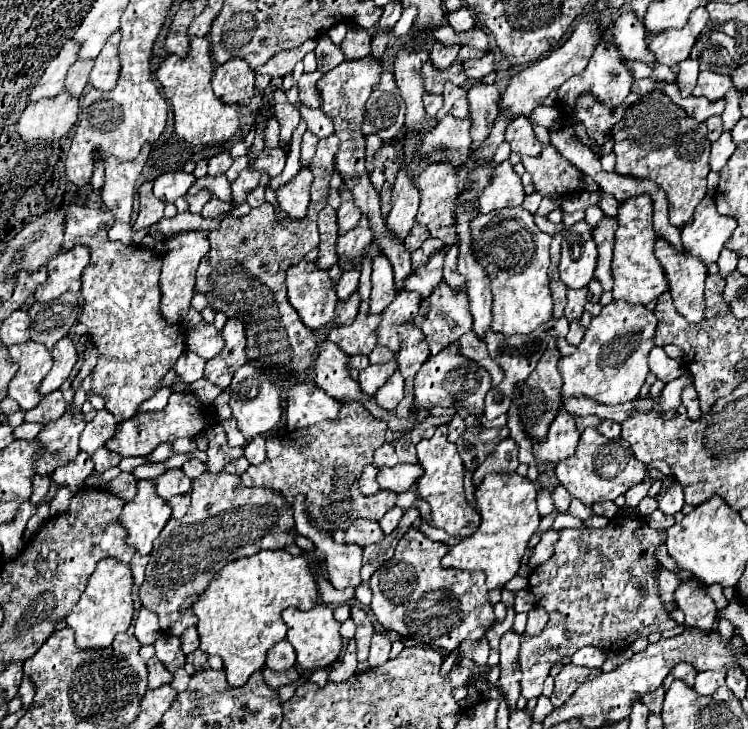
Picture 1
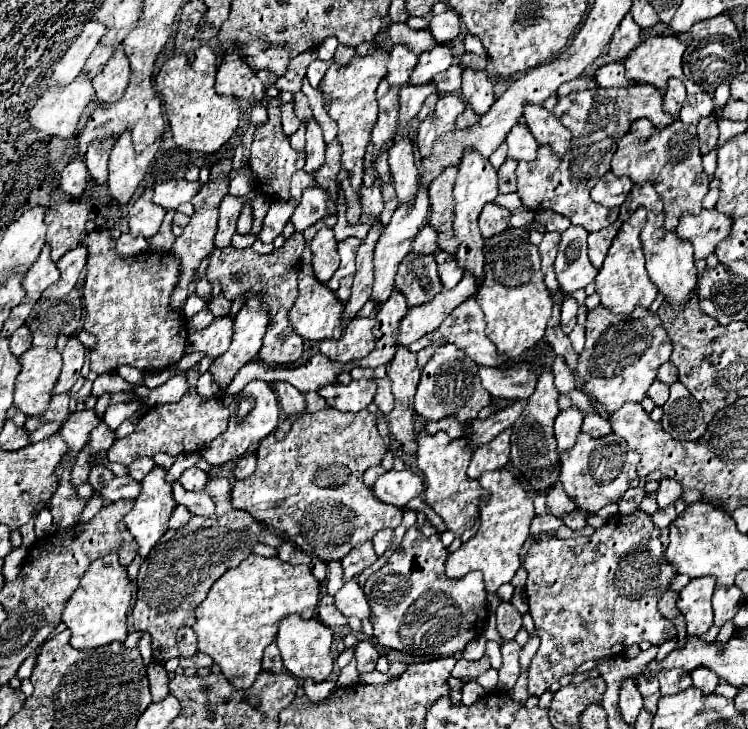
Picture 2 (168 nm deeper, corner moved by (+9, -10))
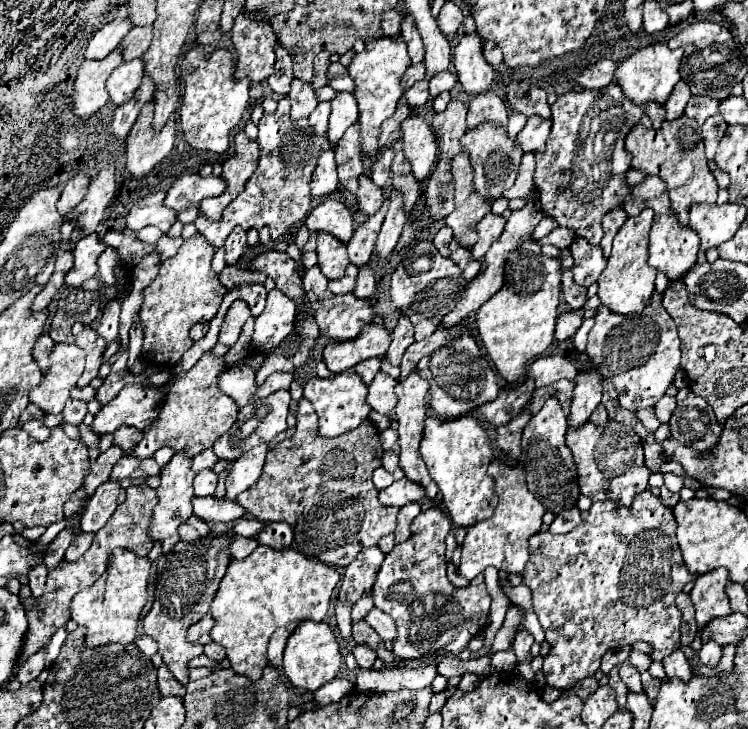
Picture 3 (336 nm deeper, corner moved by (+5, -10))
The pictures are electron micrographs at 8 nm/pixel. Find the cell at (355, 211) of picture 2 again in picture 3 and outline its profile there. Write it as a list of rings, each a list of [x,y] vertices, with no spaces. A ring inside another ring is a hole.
[[[362,174],[360,176],[360,186],[358,186],[358,208],[366,214],[366,216],[372,216],[378,212],[378,208],[382,206],[384,202],[384,190],[380,186],[376,186],[372,182],[370,176]]]

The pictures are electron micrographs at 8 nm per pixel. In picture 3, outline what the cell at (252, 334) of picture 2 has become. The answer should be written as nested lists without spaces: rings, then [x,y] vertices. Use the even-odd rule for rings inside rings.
[[[276,288],[268,292],[266,308],[256,318],[256,330],[252,346],[254,350],[274,348],[278,346],[288,334],[294,332],[294,320],[296,320],[296,302],[288,298],[284,292],[278,292]]]

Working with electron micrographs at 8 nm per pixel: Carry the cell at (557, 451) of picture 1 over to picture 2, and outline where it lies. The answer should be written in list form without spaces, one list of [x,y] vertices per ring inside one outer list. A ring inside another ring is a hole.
[[[568,408],[556,416],[554,436],[558,442],[558,454],[568,452],[568,448],[572,448],[572,444],[576,444],[576,436],[580,434],[582,418],[584,416],[578,412],[578,408]]]

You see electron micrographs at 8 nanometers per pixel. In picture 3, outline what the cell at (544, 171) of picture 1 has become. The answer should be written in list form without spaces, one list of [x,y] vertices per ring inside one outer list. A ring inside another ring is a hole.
[[[608,84],[602,90],[572,90],[558,96],[558,100],[552,104],[552,132],[546,142],[546,150],[536,154],[534,186],[540,192],[542,210],[560,226],[574,230],[576,236],[586,238],[590,244],[600,244],[604,214],[610,208],[622,204],[630,194],[626,172],[630,170],[632,160],[624,148],[624,138],[630,128],[642,118],[642,114],[648,114],[656,124],[664,122],[664,106],[654,102],[636,106],[622,94],[618,84]]]

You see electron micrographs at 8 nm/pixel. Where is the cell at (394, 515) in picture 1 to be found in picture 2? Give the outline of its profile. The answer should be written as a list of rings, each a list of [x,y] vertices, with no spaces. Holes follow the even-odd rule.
[[[384,528],[384,530],[376,532],[376,536],[372,538],[372,542],[374,542],[374,550],[376,550],[378,556],[382,556],[386,552],[390,540],[392,540],[392,530],[390,528]]]

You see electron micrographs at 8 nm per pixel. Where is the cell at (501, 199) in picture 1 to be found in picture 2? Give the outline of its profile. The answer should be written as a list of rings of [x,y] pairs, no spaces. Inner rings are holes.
[[[488,202],[482,212],[480,212],[480,218],[478,218],[478,226],[480,226],[480,232],[484,238],[492,236],[492,234],[498,234],[502,230],[508,228],[508,220],[510,220],[510,210],[504,208],[504,206],[498,206],[494,202]]]

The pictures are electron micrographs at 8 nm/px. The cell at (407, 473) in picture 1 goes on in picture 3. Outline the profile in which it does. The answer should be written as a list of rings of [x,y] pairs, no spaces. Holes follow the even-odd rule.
[[[402,478],[400,482],[394,482],[390,488],[380,490],[380,494],[378,494],[382,504],[398,506],[398,508],[402,508],[408,502],[420,502],[424,496],[426,496],[426,490],[420,484],[410,482],[408,478]]]

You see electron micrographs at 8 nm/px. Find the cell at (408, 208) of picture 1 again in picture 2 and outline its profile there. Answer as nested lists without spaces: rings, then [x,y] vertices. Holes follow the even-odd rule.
[[[410,138],[394,140],[392,148],[388,150],[388,164],[394,178],[394,188],[400,204],[410,204],[418,190],[418,162],[414,158],[414,146]]]

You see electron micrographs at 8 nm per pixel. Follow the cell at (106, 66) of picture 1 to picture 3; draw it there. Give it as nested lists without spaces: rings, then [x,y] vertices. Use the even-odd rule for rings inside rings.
[[[130,60],[130,62],[122,62],[108,78],[106,82],[106,88],[108,88],[108,94],[112,98],[112,102],[116,106],[128,102],[134,92],[138,90],[140,82],[142,82],[142,76],[144,76],[144,66],[142,66],[142,60]]]

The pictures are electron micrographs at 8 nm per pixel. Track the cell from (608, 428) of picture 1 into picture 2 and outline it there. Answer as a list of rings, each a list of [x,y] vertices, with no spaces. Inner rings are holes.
[[[588,414],[582,422],[582,432],[590,434],[592,438],[602,438],[602,436],[608,436],[612,430],[606,418],[602,418],[600,414]]]

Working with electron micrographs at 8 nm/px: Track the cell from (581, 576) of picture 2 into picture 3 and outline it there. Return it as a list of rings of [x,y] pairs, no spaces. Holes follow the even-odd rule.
[[[648,490],[646,492],[640,492],[630,506],[622,506],[622,504],[616,504],[616,500],[602,500],[602,502],[594,502],[588,516],[568,534],[562,534],[562,536],[556,536],[556,534],[550,534],[550,532],[538,532],[536,536],[530,538],[530,560],[524,568],[524,572],[520,572],[522,576],[522,582],[532,590],[532,610],[534,614],[538,616],[544,632],[546,632],[546,640],[552,644],[552,650],[548,656],[544,656],[544,666],[542,666],[542,672],[544,672],[544,678],[550,686],[554,688],[560,688],[560,690],[568,690],[572,688],[578,680],[584,680],[588,676],[594,676],[594,672],[600,668],[600,660],[604,656],[604,652],[608,650],[616,650],[616,648],[622,648],[622,646],[630,646],[634,640],[644,640],[646,644],[650,644],[652,652],[650,652],[650,658],[652,660],[662,660],[664,656],[668,656],[668,652],[674,652],[680,644],[680,610],[676,608],[674,600],[676,596],[682,592],[682,588],[696,580],[696,574],[690,574],[690,570],[686,568],[684,560],[682,560],[682,554],[680,554],[680,548],[678,548],[678,540],[676,540],[676,518],[672,514],[672,508],[664,506],[660,498],[654,498]]]

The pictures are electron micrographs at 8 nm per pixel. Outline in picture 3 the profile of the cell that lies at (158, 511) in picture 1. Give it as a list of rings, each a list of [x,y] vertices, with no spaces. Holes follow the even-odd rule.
[[[176,452],[174,458],[168,462],[168,466],[162,468],[162,476],[160,476],[160,486],[156,490],[158,494],[158,506],[154,508],[152,514],[152,522],[150,522],[150,536],[154,540],[162,542],[162,550],[164,552],[172,552],[174,544],[180,542],[178,536],[178,526],[184,524],[184,520],[188,520],[194,512],[192,512],[192,498],[194,498],[194,488],[192,488],[192,480],[194,480],[196,472],[192,472],[192,458],[188,458],[188,452]]]

